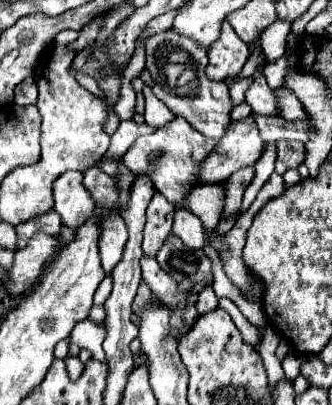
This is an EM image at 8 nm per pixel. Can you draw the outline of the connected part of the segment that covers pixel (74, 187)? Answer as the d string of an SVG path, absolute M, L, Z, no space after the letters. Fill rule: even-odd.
M64 172L54 182L54 210L58 210L62 224L68 228L78 228L94 210L94 200L82 184L82 172Z

